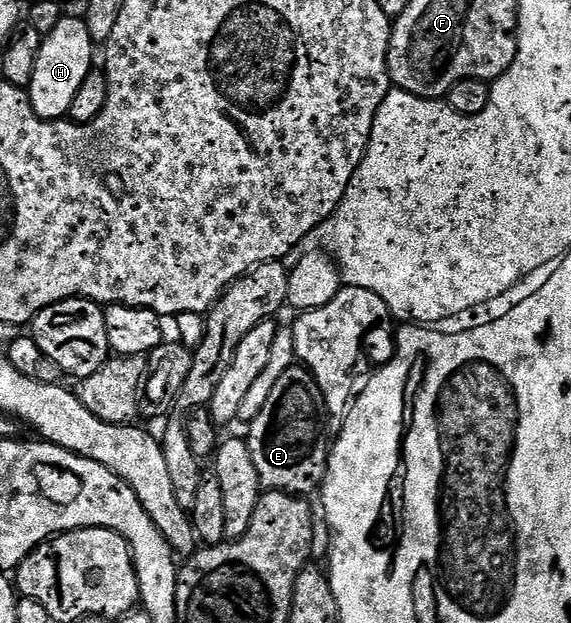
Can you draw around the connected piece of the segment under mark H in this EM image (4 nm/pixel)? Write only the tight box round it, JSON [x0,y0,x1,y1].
[27,16,95,120]

